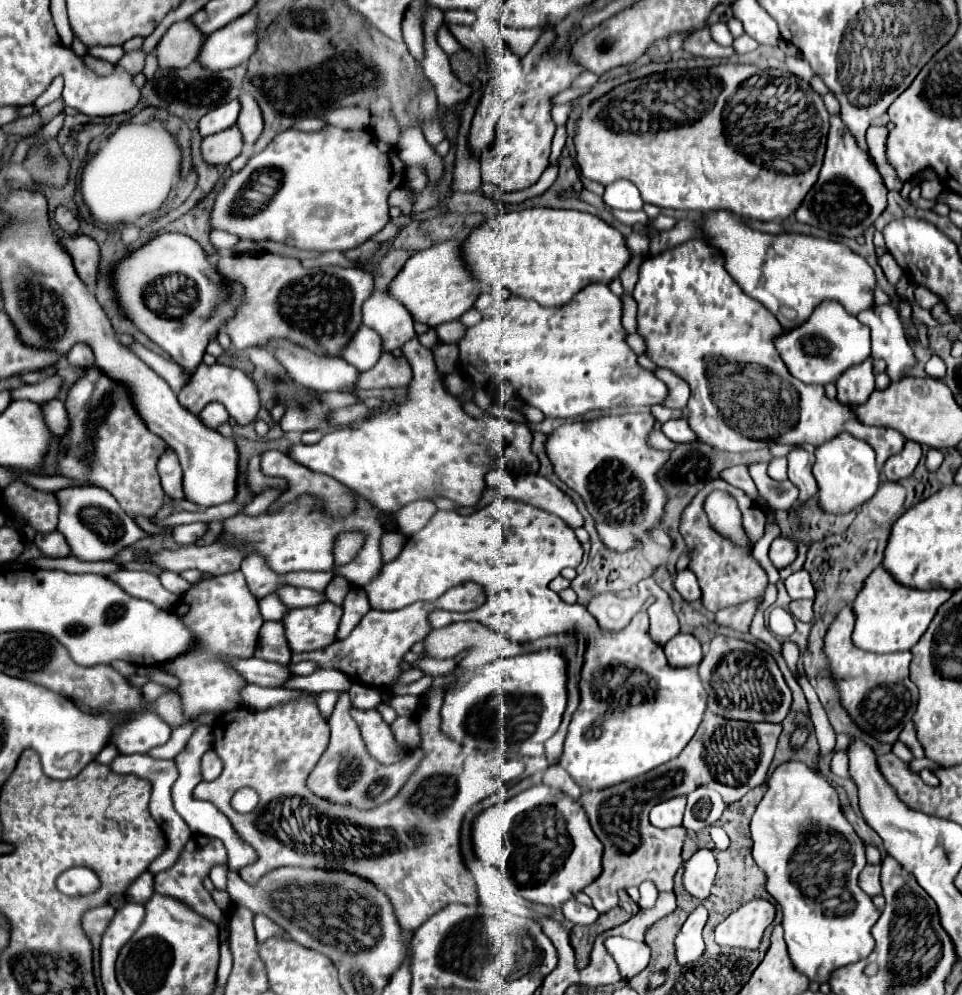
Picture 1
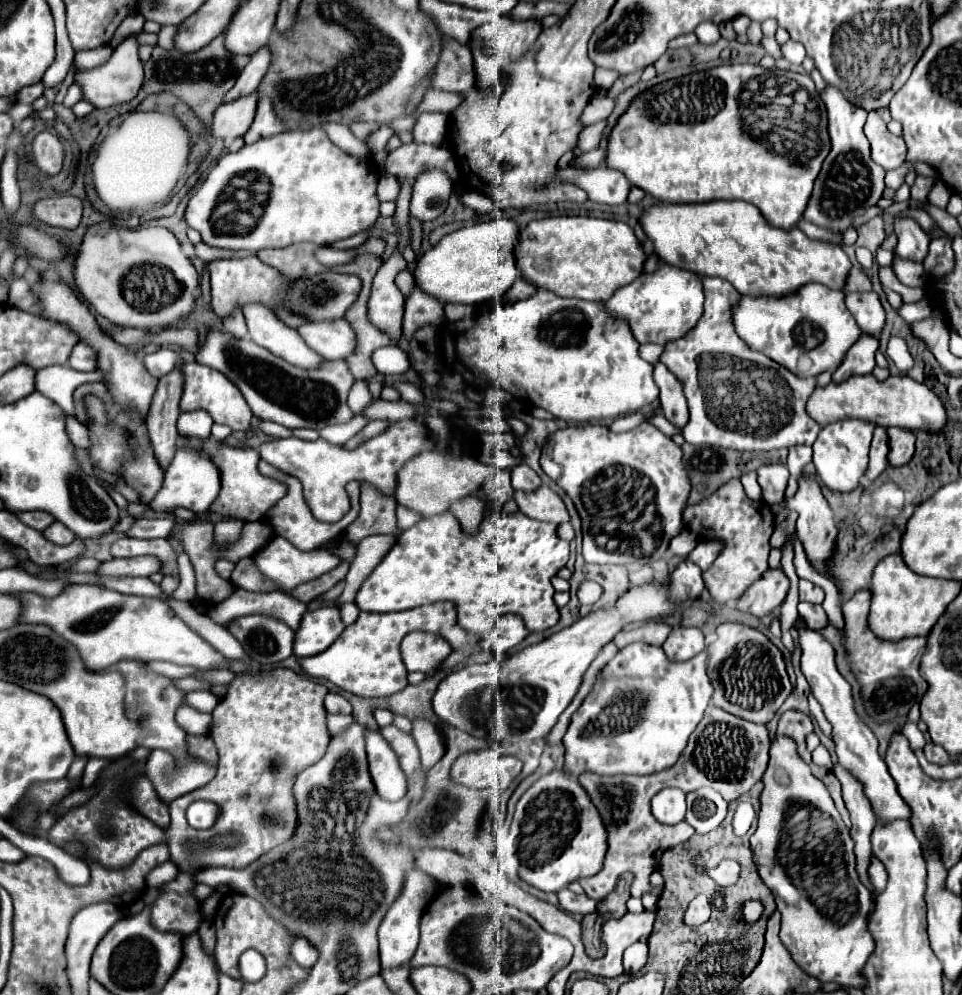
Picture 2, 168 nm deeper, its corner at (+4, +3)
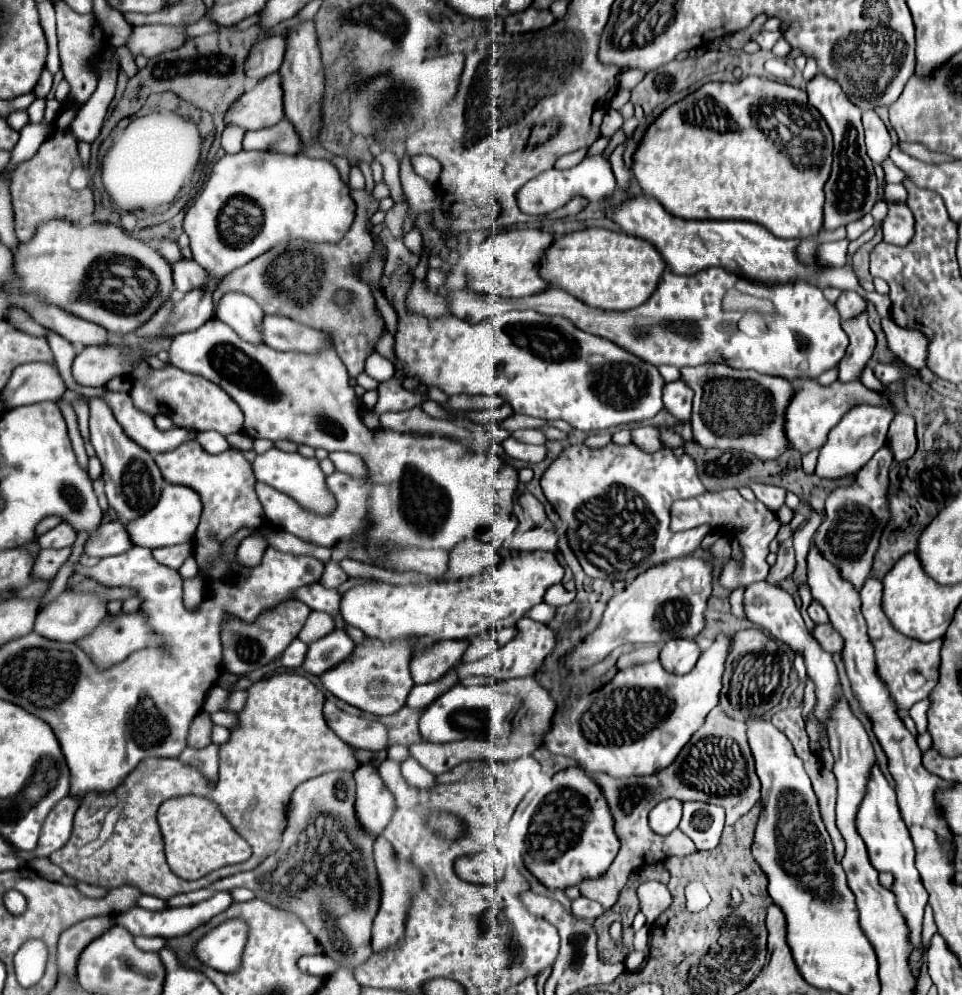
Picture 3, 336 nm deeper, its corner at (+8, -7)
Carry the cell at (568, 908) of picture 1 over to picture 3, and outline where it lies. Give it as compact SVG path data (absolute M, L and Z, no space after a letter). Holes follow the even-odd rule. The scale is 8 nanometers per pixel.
M579 897L571 903L571 913L579 919L597 919L603 913L603 907L597 901L591 901L587 897Z

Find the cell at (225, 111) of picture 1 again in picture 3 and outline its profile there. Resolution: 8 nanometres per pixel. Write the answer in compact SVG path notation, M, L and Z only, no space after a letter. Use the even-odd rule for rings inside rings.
M273 35L263 41L257 41L249 51L249 57L245 63L245 75L251 81L259 81L271 73L277 73L283 61L283 53L285 53L283 35Z

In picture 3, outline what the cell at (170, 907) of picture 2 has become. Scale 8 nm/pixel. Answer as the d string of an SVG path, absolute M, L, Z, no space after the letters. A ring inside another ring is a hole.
M135 937L135 945L143 951L161 951L163 947L167 947L167 939L159 939L159 937Z

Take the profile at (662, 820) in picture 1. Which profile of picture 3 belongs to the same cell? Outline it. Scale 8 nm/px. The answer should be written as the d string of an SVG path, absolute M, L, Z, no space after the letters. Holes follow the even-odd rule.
M679 799L661 801L649 813L649 825L659 835L667 835L673 829L677 829L679 821L681 821L681 801Z

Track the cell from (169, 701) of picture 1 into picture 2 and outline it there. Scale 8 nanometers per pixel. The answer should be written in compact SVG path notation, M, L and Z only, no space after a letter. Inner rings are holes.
M189 705L179 707L175 719L179 721L179 725L181 725L187 733L193 733L193 735L209 733L209 729L211 729L211 725L213 725L213 717L211 717L211 715L201 713L201 711L195 711L195 709L191 709Z

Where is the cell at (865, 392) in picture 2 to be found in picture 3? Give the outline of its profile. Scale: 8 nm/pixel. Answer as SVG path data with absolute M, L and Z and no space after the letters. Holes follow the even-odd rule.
M803 381L803 385L797 385L797 391L787 407L787 423L785 423L785 431L787 431L787 439L789 443L801 453L801 455L807 455L809 451L813 449L819 449L825 439L827 439L827 433L829 429L833 429L841 419L843 415L851 409L851 407L857 407L857 405L877 405L877 407L889 407L891 401L877 393L877 391L871 391L867 389L863 383L859 381L851 381L851 383L841 383L841 381L835 381L827 387L819 385L817 381Z

